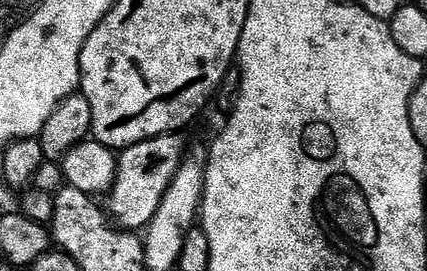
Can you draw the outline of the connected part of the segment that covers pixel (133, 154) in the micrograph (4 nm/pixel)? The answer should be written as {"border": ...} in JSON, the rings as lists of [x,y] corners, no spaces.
{"border":[[[178,133],[162,134],[128,146],[118,155],[115,182],[109,191],[106,213],[110,221],[124,232],[139,232],[148,226],[185,157]]]}

